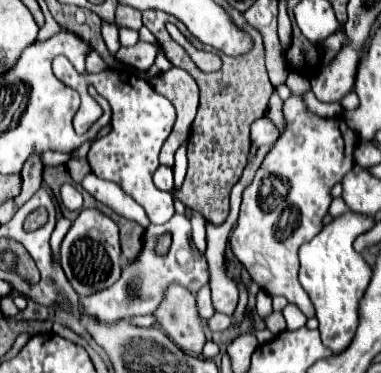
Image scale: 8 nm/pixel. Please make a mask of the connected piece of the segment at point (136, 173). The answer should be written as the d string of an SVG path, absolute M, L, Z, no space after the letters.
M108 68L108 72L96 74L84 72L80 76L76 72L76 83L74 81L73 85L76 85L74 90L80 94L82 104L74 116L74 130L76 134L84 134L90 128L90 124L96 122L102 114L102 108L86 92L84 88L86 83L86 87L94 86L98 94L110 102L110 108L112 108L112 122L110 122L112 132L96 140L88 152L92 172L102 180L116 182L124 192L128 192L128 196L132 196L140 206L144 206L152 224L164 224L174 216L175 208L172 204L172 196L168 200L168 192L162 192L152 184L152 172L160 166L158 154L172 130L176 112L174 112L174 106L164 96L156 94L146 80L142 80L132 72L134 70L128 70L128 68L122 68L122 70Z

